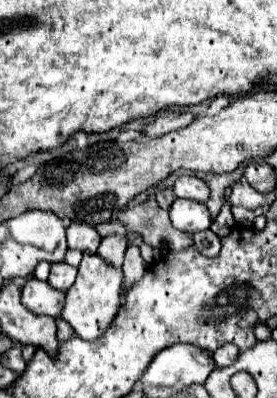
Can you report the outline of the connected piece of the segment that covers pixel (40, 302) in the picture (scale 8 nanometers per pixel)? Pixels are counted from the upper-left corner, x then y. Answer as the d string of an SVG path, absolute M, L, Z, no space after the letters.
M29 277L25 287L23 287L21 301L35 315L59 317L59 313L65 307L65 293L53 289L49 283L43 283L35 277Z

